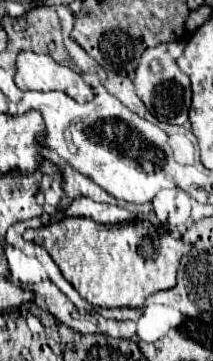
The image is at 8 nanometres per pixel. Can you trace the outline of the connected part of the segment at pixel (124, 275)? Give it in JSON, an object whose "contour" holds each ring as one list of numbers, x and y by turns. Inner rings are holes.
{"contour":[[66,217,48,227,28,231,30,241,40,243,62,275,94,307,142,307,144,299,156,291,176,285,176,271,182,255,192,245,170,237,150,221,132,221,106,227,84,217]]}

